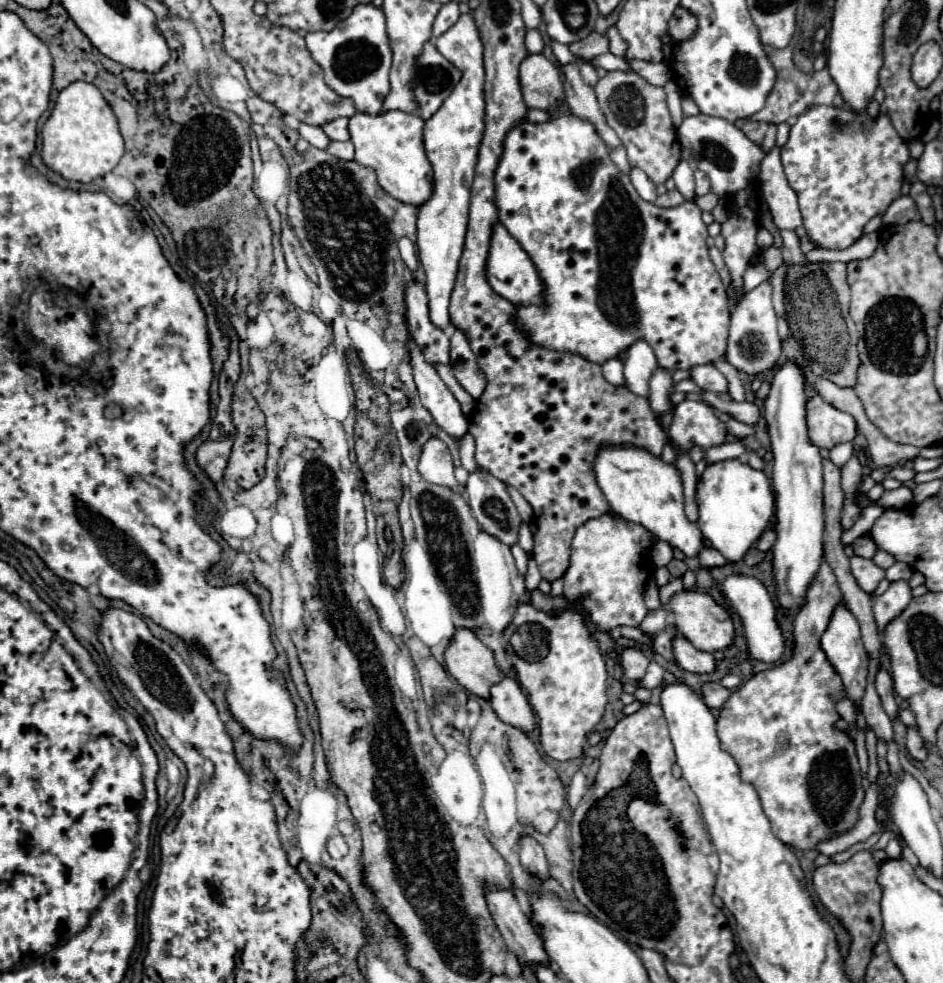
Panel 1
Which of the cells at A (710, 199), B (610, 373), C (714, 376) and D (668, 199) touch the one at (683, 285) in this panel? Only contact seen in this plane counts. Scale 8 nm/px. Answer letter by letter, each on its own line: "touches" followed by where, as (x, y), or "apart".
A: touches (697, 205)
B: touches (609, 359)
C: touches (699, 365)
D: touches (668, 207)

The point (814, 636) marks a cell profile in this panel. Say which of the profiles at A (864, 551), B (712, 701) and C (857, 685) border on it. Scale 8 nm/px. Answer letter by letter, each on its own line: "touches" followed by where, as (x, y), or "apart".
A: apart
B: touches (726, 700)
C: touches (826, 654)

